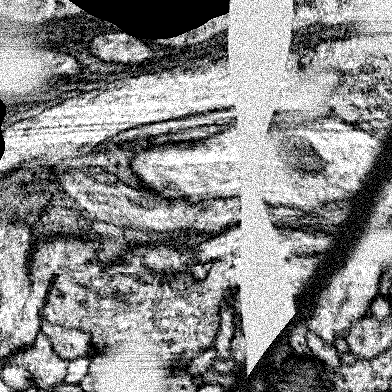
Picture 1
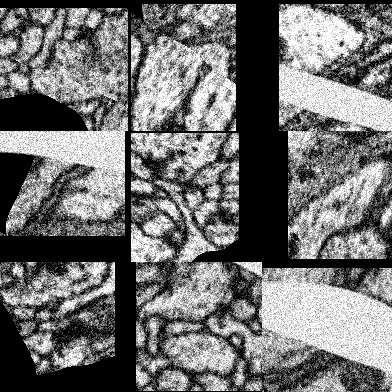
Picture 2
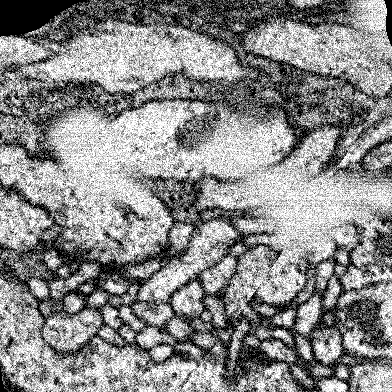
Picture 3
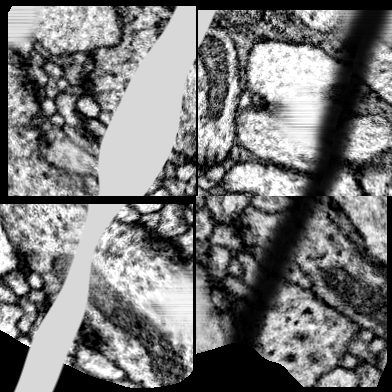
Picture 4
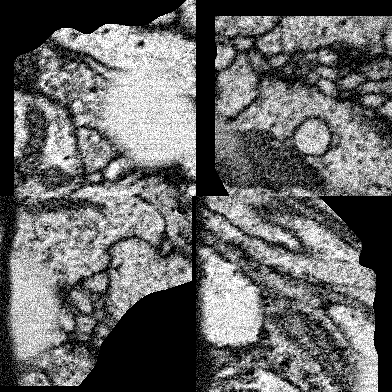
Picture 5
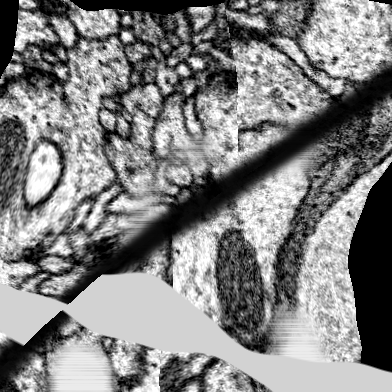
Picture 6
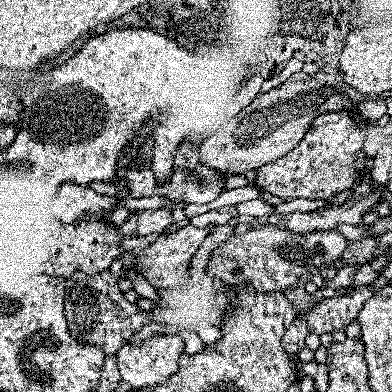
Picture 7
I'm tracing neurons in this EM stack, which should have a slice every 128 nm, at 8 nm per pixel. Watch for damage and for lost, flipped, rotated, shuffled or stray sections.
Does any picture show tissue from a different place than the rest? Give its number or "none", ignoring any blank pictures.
none

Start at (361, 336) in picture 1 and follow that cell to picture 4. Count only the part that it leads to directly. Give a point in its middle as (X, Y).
(60, 152)

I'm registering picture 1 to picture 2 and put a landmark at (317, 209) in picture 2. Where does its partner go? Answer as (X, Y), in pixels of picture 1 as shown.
(157, 263)

